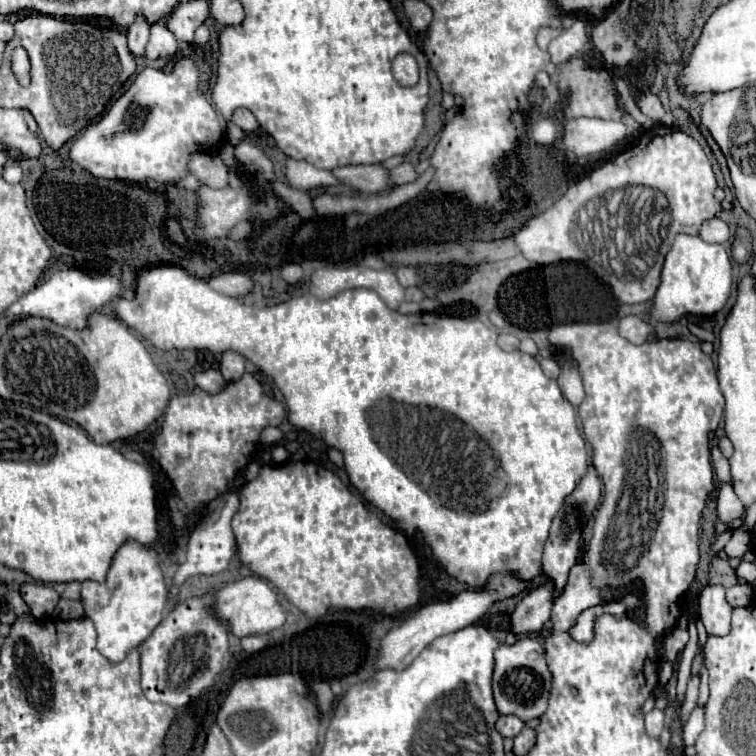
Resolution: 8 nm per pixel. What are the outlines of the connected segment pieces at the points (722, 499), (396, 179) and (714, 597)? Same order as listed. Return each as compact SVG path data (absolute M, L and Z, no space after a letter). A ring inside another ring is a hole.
M724 484L718 490L718 520L732 522L744 514L744 506L732 490L732 484Z
M404 162L404 164L390 170L392 184L408 184L408 182L414 182L416 178L418 178L418 172L414 170L414 166L410 162Z
M706 586L700 594L700 620L710 636L726 636L730 632L732 608L724 598L722 586Z

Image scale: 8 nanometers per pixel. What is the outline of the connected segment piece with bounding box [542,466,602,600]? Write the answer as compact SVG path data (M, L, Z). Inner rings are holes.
M594 466L588 468L586 476L582 478L582 482L578 484L578 488L566 498L564 508L558 512L558 516L552 522L550 528L550 536L546 540L544 546L544 554L542 554L542 572L544 576L554 584L554 600L562 594L566 580L568 580L568 572L570 568L576 564L578 560L578 550L580 550L580 534L582 534L582 526L586 524L586 520L592 516L592 510L596 508L598 500L600 500L600 476L596 474Z

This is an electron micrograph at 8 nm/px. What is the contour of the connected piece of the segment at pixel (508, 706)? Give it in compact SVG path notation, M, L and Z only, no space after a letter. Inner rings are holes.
M520 638L512 646L498 646L494 652L494 702L500 714L514 714L520 720L538 718L548 706L550 692L550 672L544 660L544 646L534 638Z

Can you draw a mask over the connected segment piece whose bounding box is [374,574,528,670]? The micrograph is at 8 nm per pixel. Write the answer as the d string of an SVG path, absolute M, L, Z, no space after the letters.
M498 574L498 576L492 576L488 580L488 586L482 588L482 590L478 590L478 592L466 590L466 592L462 592L458 596L452 596L452 600L438 600L438 602L428 604L428 606L422 606L410 618L406 618L398 628L392 628L384 636L374 668L376 670L378 668L406 668L406 664L410 664L410 660L416 660L418 652L422 652L422 648L426 648L426 644L434 642L438 636L456 632L458 628L464 628L464 626L476 622L482 614L486 614L486 610L496 600L516 596L524 588L528 588L528 582L518 582L518 580L514 580L514 578L506 576L506 574Z

